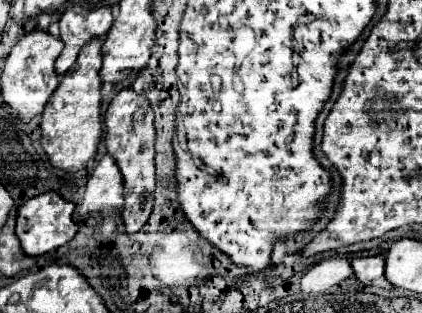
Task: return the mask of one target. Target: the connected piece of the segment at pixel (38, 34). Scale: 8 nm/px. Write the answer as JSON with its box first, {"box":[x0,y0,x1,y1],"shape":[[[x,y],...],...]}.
{"box":[1,29,63,121],"shape":[[[33,29],[29,35],[23,35],[19,43],[11,49],[5,69],[1,73],[1,91],[7,105],[11,105],[23,121],[31,121],[37,113],[43,111],[53,89],[59,83],[59,73],[55,71],[55,59],[63,49],[61,37],[53,37],[43,29]]]}

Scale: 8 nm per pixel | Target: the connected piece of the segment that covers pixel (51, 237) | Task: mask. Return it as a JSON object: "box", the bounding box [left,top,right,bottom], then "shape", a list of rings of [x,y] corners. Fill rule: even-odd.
{"box":[15,191,79,257],"shape":[[[47,191],[47,193],[41,193],[41,195],[25,201],[19,207],[17,229],[15,229],[23,251],[27,255],[35,257],[35,255],[43,255],[47,251],[57,249],[59,245],[65,245],[67,241],[71,241],[75,237],[75,233],[79,231],[79,223],[73,221],[73,211],[75,211],[75,205],[71,201],[67,201],[65,197],[61,197],[57,191]]]}

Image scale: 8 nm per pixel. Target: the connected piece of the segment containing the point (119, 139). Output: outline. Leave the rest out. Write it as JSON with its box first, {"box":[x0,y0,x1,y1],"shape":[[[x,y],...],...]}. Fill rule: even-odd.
{"box":[105,87,155,233],"shape":[[[133,87],[121,89],[115,99],[109,103],[107,113],[105,113],[105,145],[109,155],[115,157],[121,175],[123,175],[123,193],[125,193],[125,207],[123,207],[123,221],[125,221],[125,231],[135,233],[139,231],[153,209],[153,199],[155,199],[155,125],[153,125],[153,109],[149,101],[135,93]]]}

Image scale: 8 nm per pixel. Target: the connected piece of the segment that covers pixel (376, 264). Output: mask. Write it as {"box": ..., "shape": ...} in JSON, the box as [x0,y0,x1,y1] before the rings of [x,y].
{"box":[351,255,393,289],"shape":[[[373,255],[373,257],[355,257],[351,259],[351,267],[355,271],[355,277],[363,285],[373,285],[381,289],[393,289],[393,285],[385,279],[385,257]]]}

